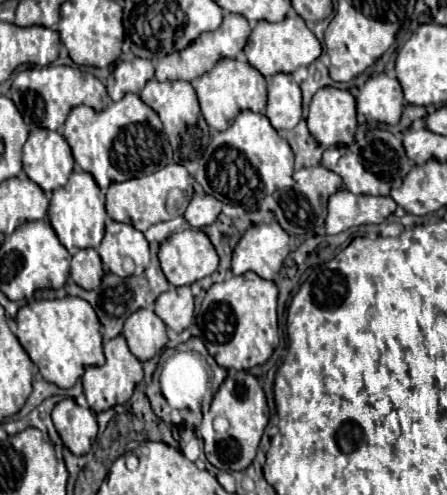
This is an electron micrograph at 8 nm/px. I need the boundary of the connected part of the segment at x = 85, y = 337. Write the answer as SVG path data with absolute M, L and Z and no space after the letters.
M66 295L62 299L24 305L16 315L16 323L16 337L20 345L38 365L40 375L58 387L72 387L82 377L86 367L104 363L100 321L92 305L80 297Z

